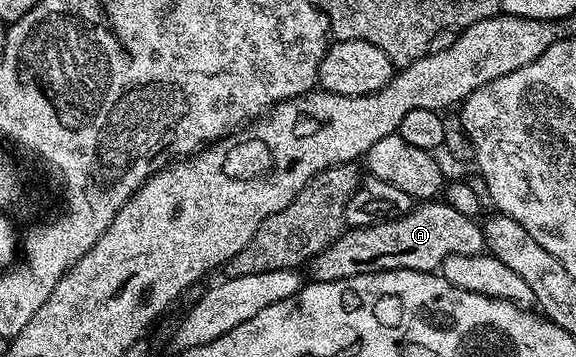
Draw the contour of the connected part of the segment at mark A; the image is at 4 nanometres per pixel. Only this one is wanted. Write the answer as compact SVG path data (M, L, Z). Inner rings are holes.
M423 201L399 219L344 230L333 245L309 260L310 278L317 283L328 283L365 273L401 269L435 273L442 268L445 257L477 255L484 247L483 228L474 218L457 212L444 201Z

